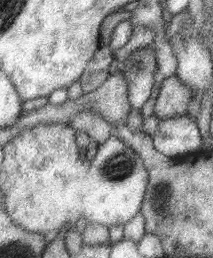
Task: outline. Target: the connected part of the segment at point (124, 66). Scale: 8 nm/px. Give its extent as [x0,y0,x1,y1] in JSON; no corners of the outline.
[116,48,158,110]

